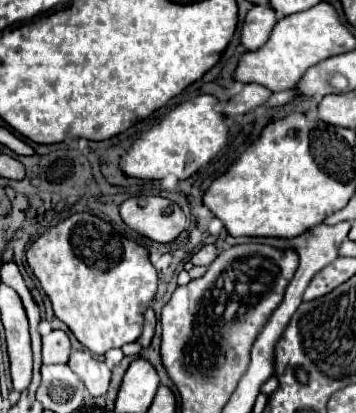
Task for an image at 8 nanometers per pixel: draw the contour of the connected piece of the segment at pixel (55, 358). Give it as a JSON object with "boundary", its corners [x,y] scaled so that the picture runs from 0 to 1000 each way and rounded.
{"boundary":[[[152,797],[146,806],[118,816],[118,869],[124,879],[191,879],[202,855],[197,821],[180,801]]]}

